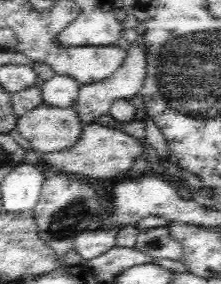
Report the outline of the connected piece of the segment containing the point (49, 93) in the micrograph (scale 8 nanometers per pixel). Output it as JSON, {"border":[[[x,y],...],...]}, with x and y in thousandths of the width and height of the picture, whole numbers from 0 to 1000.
{"border":[[[253,261],[186,306],[199,366],[258,380],[326,380],[357,352],[367,306],[321,271]]]}

